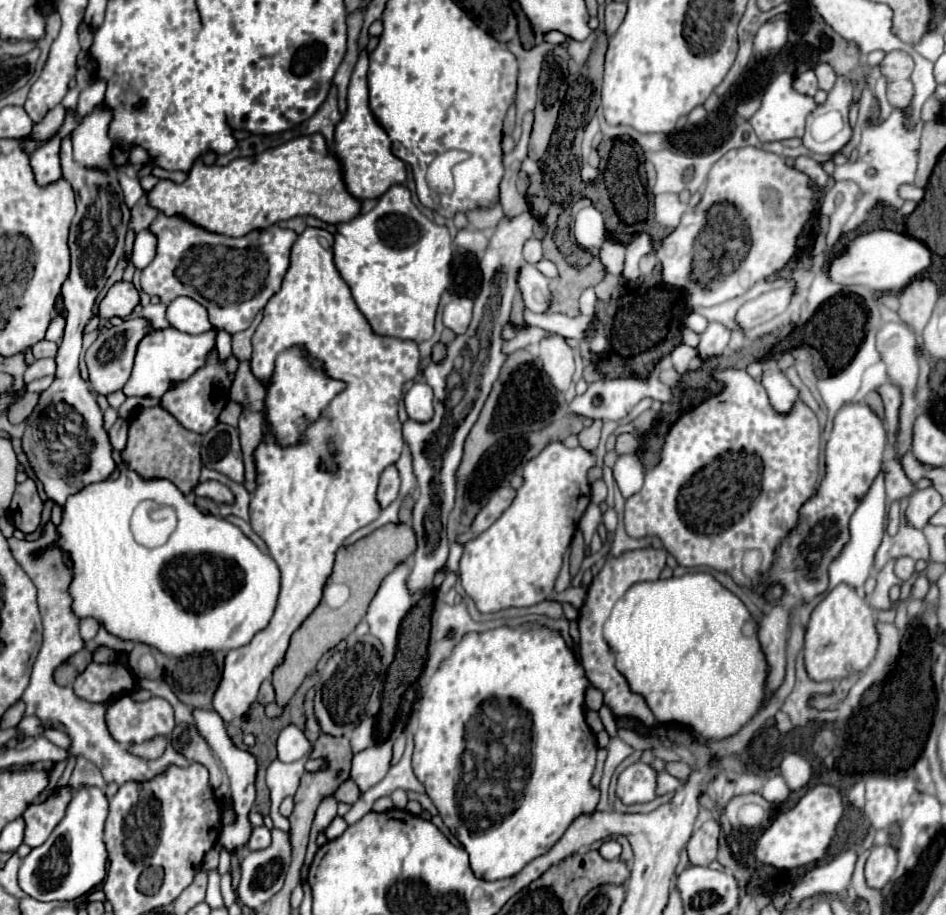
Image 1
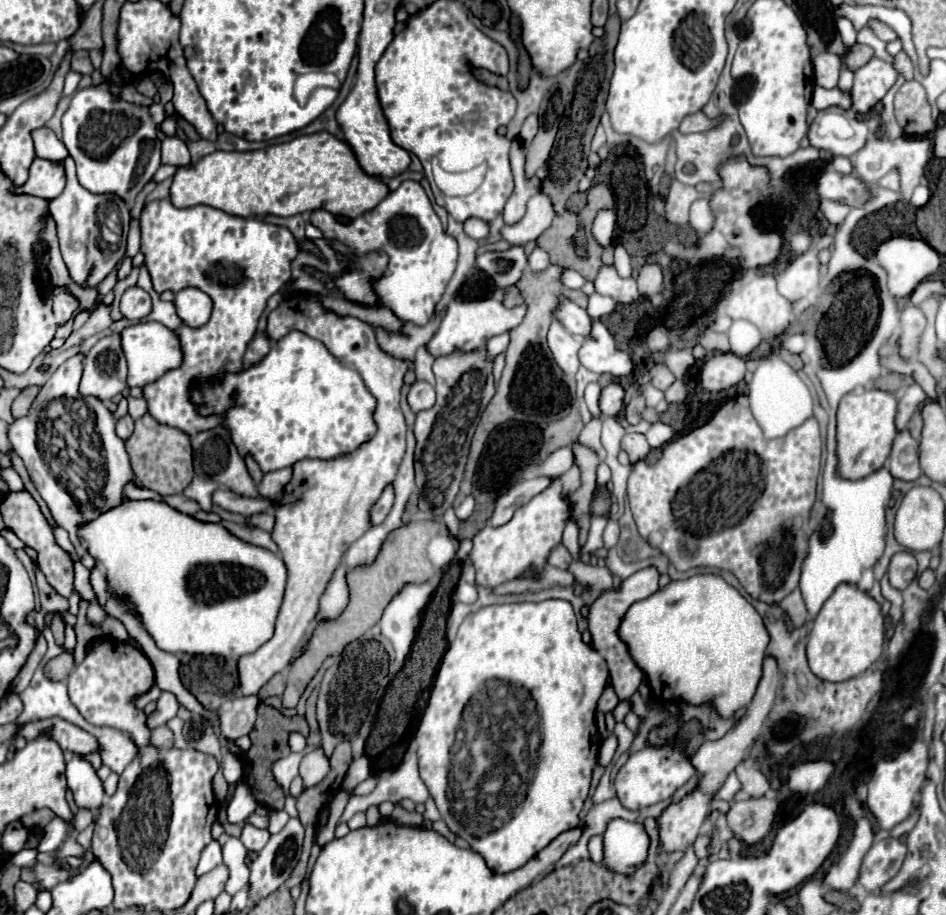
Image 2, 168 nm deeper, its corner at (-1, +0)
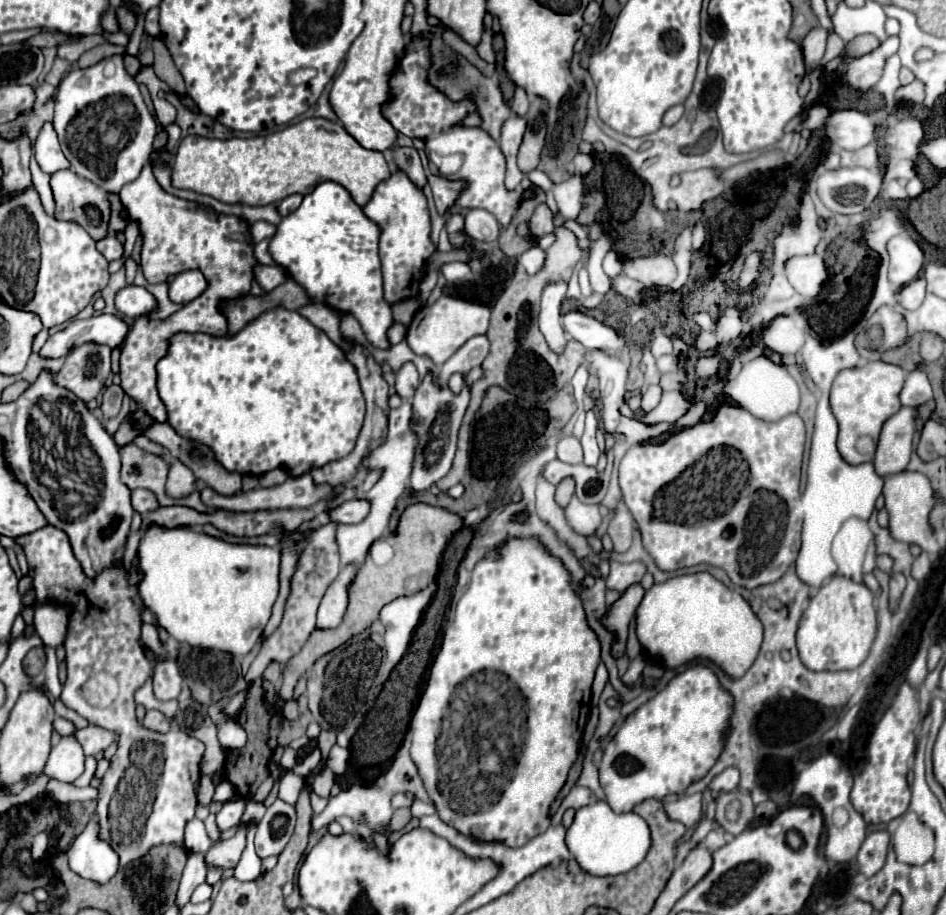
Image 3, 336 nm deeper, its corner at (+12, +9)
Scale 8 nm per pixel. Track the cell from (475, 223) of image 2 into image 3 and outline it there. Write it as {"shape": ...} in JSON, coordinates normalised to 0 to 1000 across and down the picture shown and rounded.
{"shape":[[[494,230],[492,234],[492,254],[506,264],[523,264],[530,256],[530,249],[523,236],[515,230]]]}

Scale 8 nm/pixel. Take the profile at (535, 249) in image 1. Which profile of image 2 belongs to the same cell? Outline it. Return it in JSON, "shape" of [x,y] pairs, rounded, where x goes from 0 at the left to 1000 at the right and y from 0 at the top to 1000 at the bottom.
{"shape":[[[567,270],[567,272],[558,279],[558,287],[560,287],[560,294],[562,294],[562,296],[573,296],[573,294],[577,294],[577,292],[581,290],[581,281],[579,281],[579,277],[577,277],[575,272]]]}

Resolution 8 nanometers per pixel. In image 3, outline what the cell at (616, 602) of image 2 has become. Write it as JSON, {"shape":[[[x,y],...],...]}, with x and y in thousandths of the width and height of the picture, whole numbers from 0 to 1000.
{"shape":[[[669,638],[663,643],[661,649],[656,649],[656,654],[648,660],[648,664],[644,667],[644,671],[637,675],[637,682],[646,689],[654,693],[654,699],[650,699],[648,704],[648,717],[656,717],[661,713],[661,699],[663,699],[663,686],[667,680],[667,673],[671,671],[673,662],[680,656],[682,645],[675,638]]]}

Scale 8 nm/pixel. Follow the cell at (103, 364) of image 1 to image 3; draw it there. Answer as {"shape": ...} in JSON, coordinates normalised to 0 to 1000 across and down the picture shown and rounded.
{"shape":[[[88,376],[69,391],[67,402],[58,411],[58,417],[60,422],[77,428],[88,439],[94,439],[111,422],[115,407],[117,380],[107,376]]]}

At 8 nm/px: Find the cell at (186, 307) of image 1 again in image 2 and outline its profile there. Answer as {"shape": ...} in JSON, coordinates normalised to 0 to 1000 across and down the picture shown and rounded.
{"shape":[[[192,316],[186,320],[184,327],[186,342],[192,349],[197,357],[214,357],[222,349],[224,340],[224,329],[218,320],[211,320],[211,316]]]}

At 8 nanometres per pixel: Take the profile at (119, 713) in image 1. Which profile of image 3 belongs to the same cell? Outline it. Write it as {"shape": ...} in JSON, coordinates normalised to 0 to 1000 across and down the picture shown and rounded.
{"shape":[[[185,717],[174,719],[174,721],[164,726],[162,754],[164,754],[164,761],[168,765],[187,763],[191,758],[191,748],[193,748],[193,741],[191,741],[191,734],[189,734]]]}

